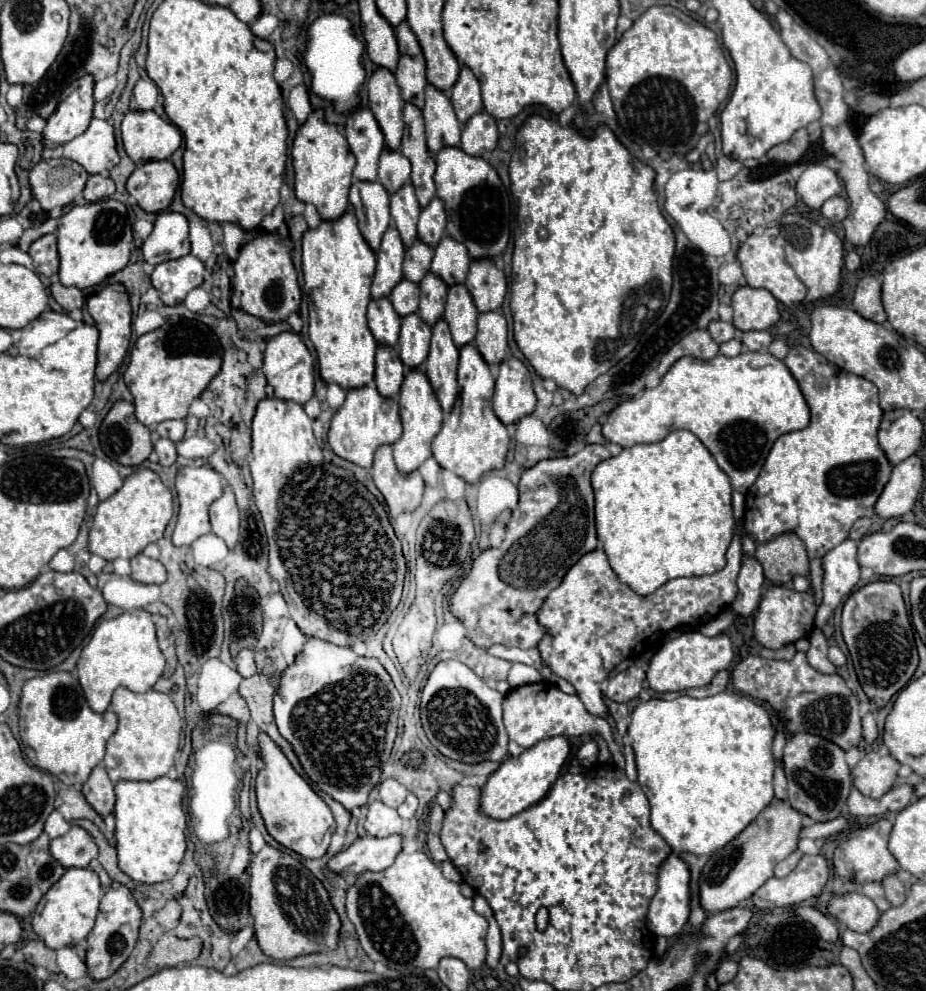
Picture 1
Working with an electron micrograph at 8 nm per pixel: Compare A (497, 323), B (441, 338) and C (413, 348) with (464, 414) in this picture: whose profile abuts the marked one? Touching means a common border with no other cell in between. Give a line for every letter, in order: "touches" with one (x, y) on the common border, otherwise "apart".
A: touches (480, 353)
B: touches (457, 382)
C: apart

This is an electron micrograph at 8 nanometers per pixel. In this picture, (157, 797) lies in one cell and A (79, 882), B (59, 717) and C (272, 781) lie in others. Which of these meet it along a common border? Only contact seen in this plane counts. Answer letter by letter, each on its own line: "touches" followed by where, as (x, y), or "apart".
A: apart
B: apart
C: apart

